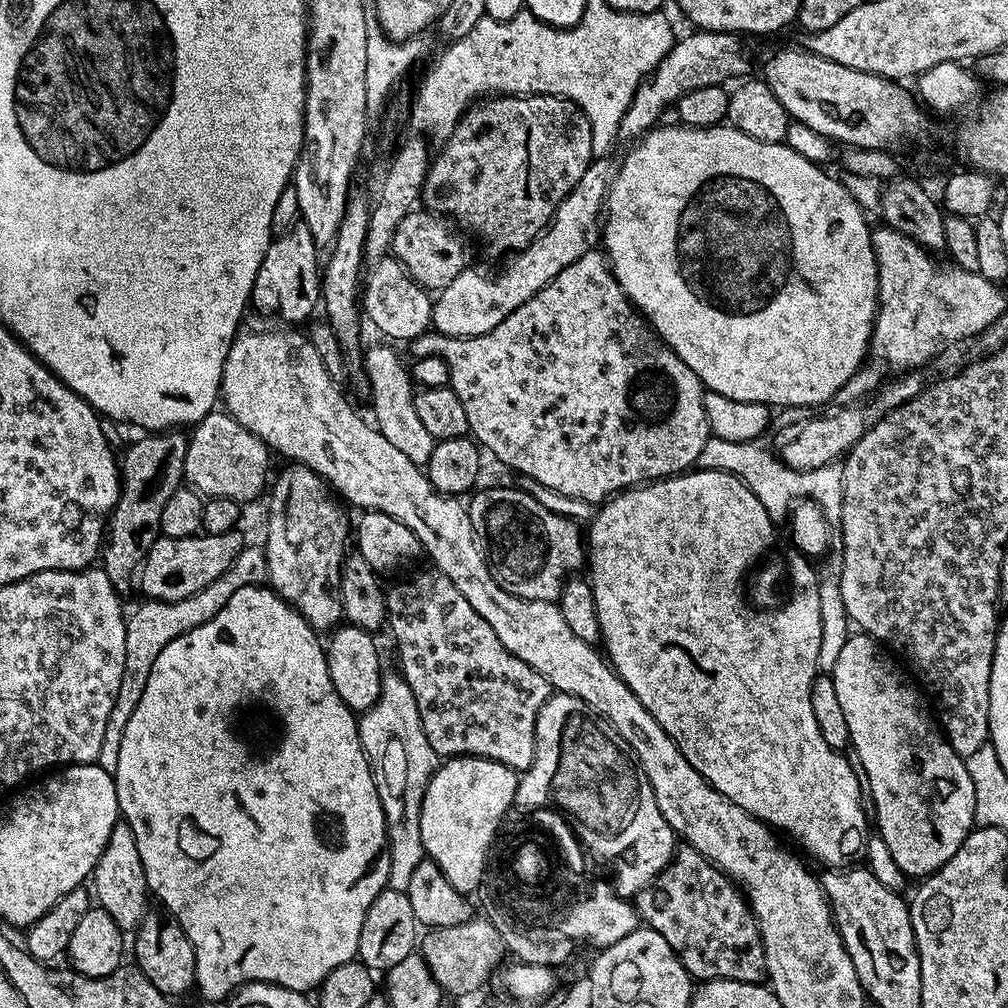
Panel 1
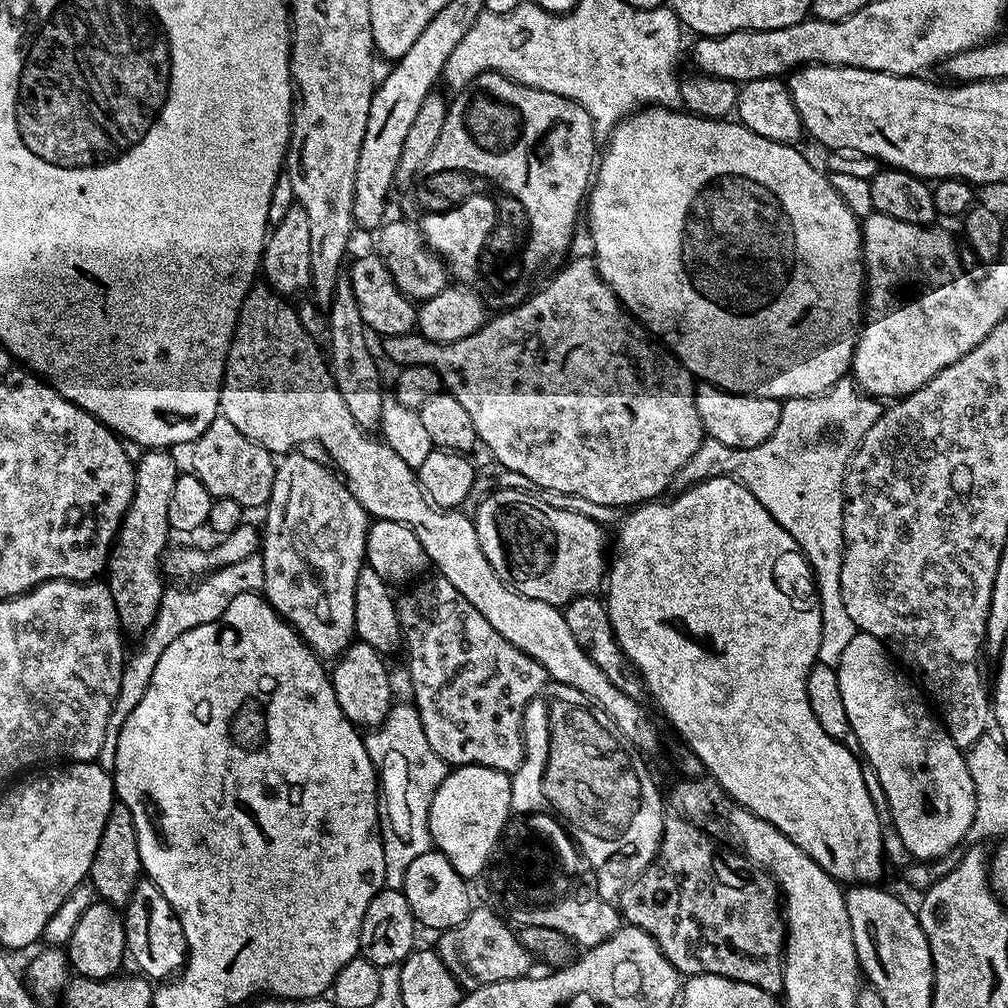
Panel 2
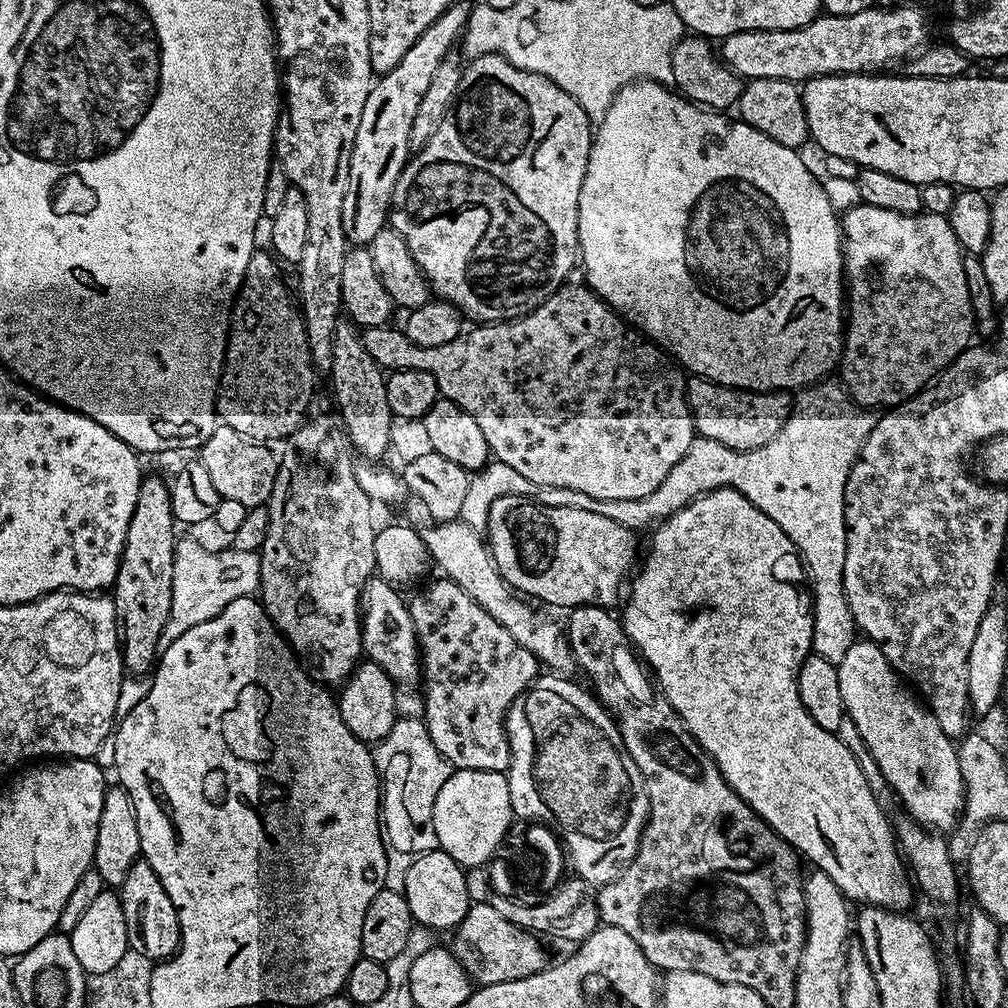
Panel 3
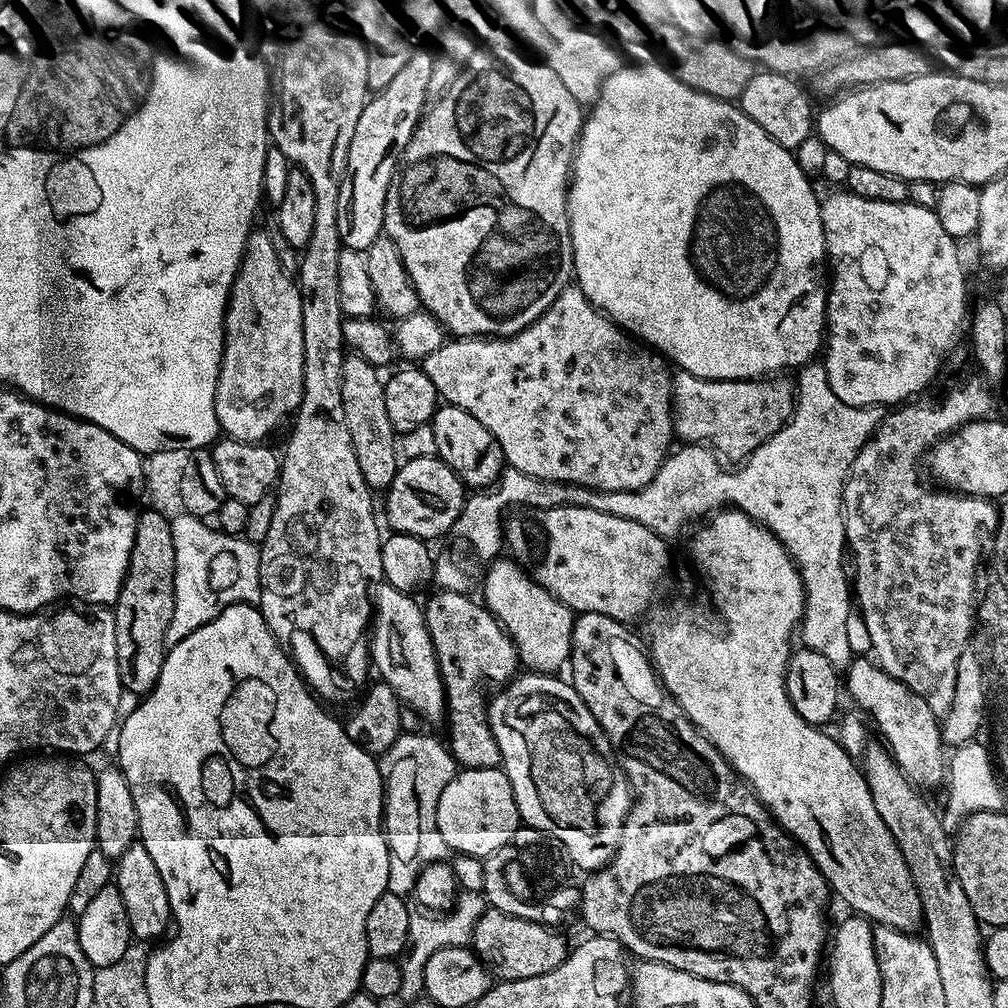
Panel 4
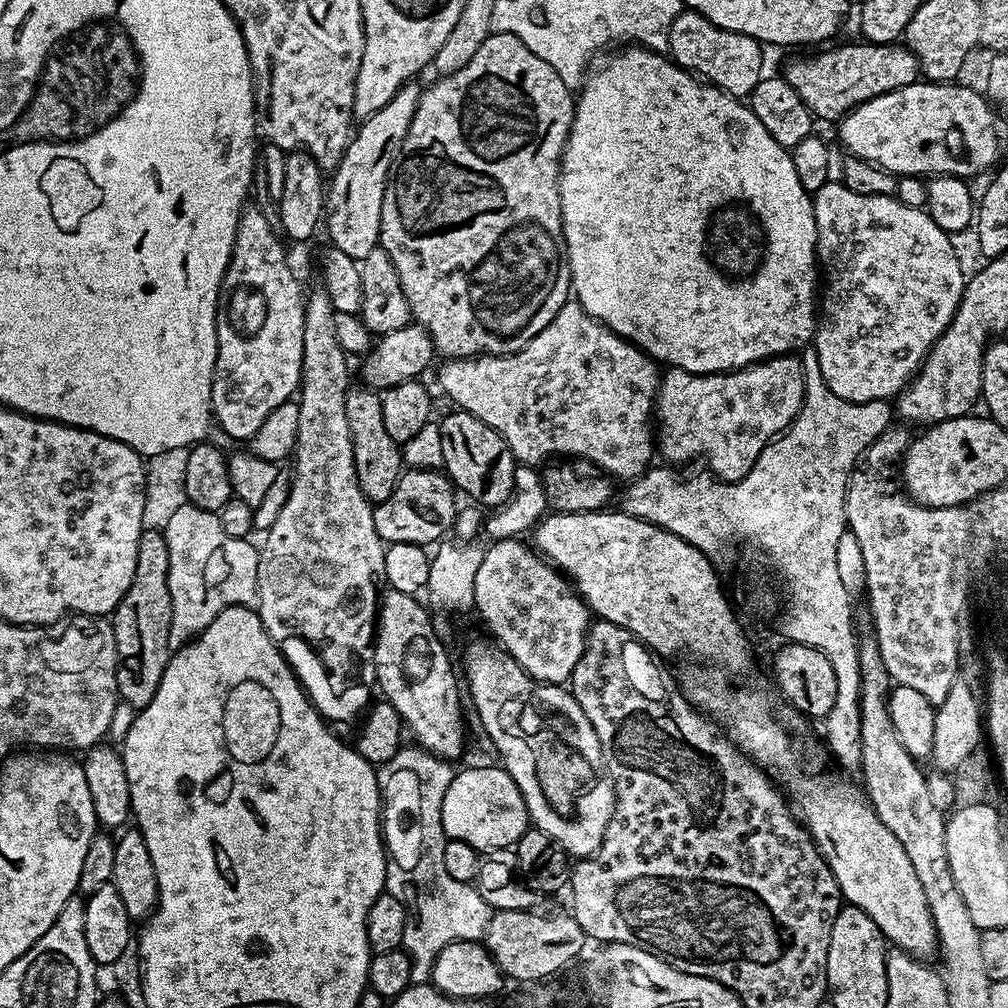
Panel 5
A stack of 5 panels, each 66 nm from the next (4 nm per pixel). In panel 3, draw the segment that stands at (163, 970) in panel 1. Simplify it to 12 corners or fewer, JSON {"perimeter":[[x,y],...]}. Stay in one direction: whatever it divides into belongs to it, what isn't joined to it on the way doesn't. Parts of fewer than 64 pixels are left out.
{"perimeter":[[141,858],[118,885],[129,949],[153,962],[180,948],[166,886]]}

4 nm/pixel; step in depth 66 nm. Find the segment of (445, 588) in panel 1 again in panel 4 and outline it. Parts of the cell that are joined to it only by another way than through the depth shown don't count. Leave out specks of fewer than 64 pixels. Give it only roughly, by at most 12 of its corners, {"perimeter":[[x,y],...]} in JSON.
{"perimeter":[[471,595],[422,611],[444,683],[446,747],[499,768],[484,680],[504,686],[516,644]]}

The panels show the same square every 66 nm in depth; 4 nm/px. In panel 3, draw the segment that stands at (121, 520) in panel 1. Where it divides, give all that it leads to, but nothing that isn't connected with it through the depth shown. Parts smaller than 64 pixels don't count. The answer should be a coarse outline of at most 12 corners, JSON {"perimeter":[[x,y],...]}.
{"perimeter":[[140,481],[116,582],[120,660],[153,671],[172,614],[168,484]]}

